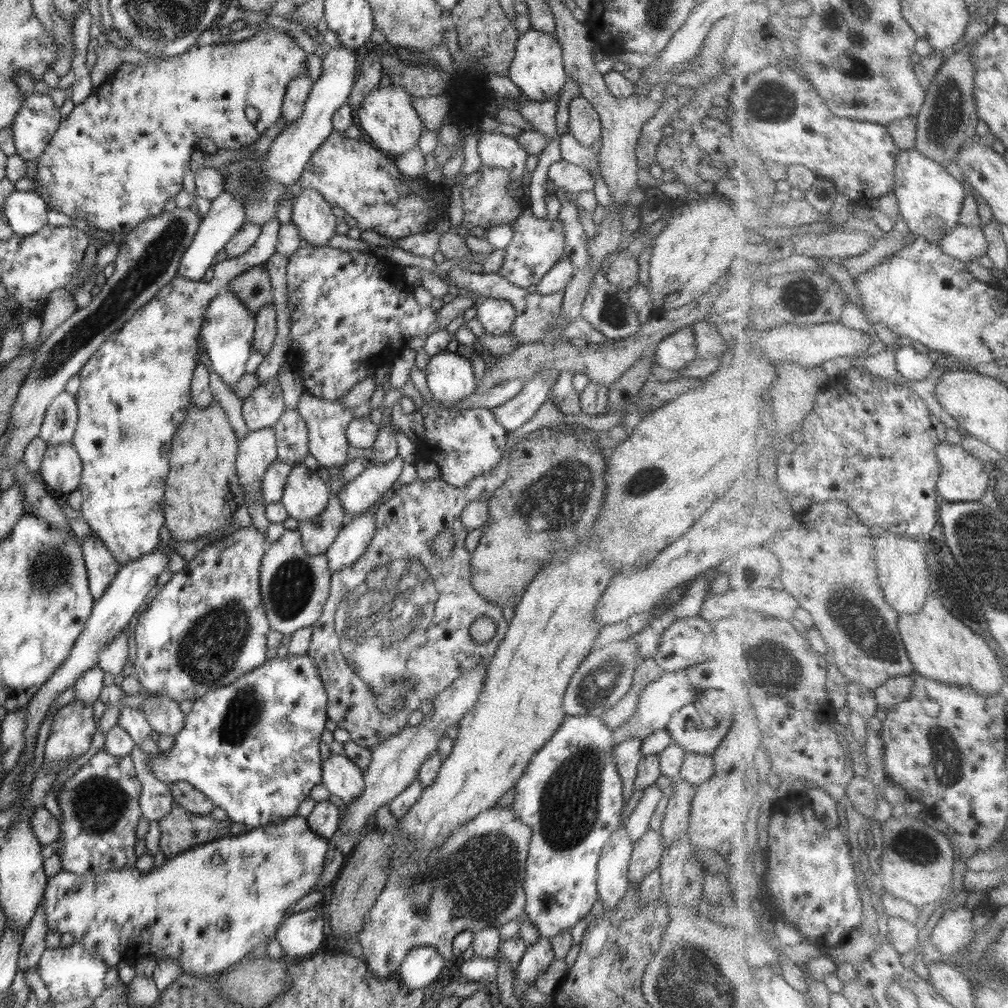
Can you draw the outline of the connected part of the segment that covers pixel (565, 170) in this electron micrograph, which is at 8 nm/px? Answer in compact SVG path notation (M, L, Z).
M559 164L548 170L548 182L551 182L556 189L567 190L568 192L588 192L593 190L594 181L592 172L584 170L579 166Z

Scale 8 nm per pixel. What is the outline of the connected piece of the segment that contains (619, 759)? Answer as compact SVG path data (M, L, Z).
M628 735L626 741L614 746L614 761L623 782L624 805L626 805L626 802L629 801L629 798L635 791L636 765L643 758L643 754L640 754L640 745L642 745L642 739L638 739L634 735Z

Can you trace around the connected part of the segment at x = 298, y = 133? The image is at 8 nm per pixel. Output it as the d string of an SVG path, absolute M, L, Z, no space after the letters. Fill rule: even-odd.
M347 47L328 48L326 56L322 59L321 75L313 82L306 103L304 104L303 115L287 124L286 128L274 139L267 152L261 169L267 176L281 182L286 186L293 186L299 182L301 174L306 168L307 162L312 158L314 151L328 138L328 135L335 129L332 126L334 112L347 104L352 87L357 77L359 67L357 51Z

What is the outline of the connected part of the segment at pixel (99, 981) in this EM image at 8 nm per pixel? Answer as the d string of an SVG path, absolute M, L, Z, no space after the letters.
M75 943L68 948L46 948L35 970L48 987L49 999L53 1003L66 1003L83 997L96 999L105 990L106 964L80 944Z

